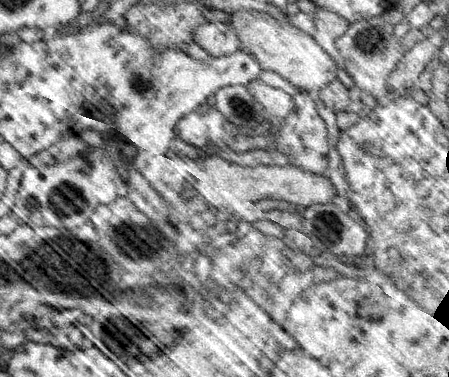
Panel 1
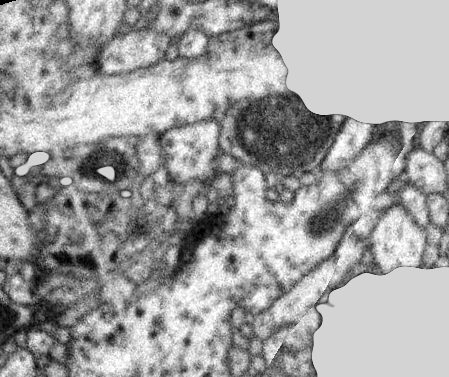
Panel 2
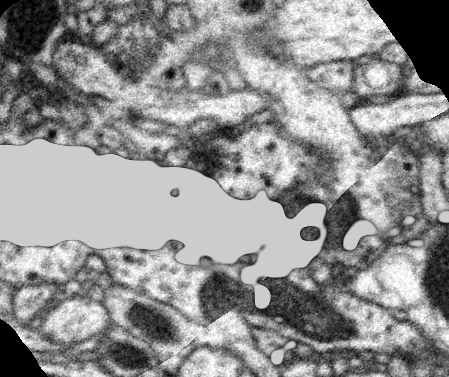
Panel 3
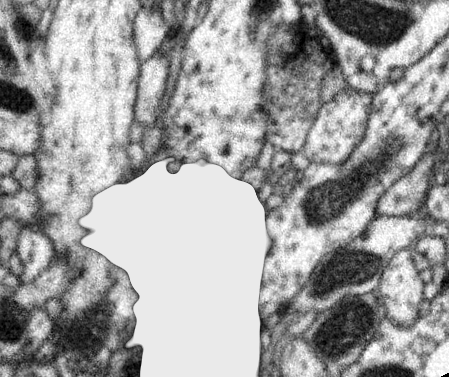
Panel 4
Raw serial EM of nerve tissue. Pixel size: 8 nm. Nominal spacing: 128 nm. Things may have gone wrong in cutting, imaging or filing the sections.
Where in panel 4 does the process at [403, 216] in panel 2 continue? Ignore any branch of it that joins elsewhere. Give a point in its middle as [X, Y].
[400, 287]

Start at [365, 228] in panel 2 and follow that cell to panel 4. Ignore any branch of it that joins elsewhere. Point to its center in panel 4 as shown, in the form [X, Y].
[404, 197]

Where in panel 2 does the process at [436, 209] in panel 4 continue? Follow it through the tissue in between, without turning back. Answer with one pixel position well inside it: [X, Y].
[426, 172]

